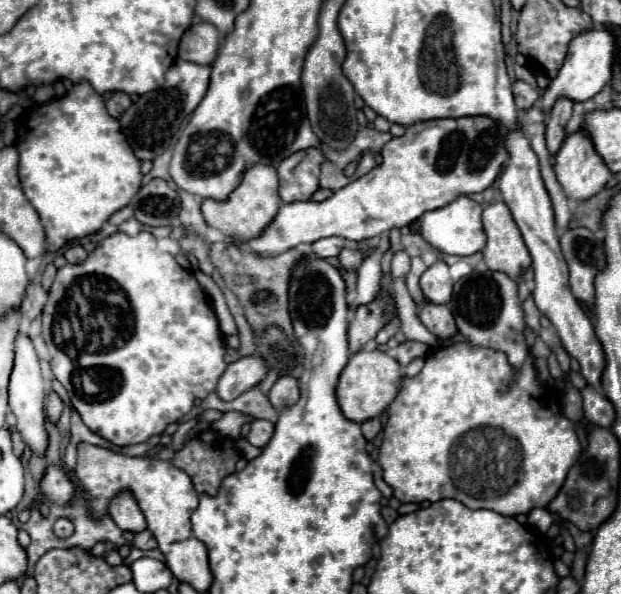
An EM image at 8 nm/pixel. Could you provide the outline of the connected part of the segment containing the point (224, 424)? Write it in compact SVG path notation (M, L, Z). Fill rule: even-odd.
M226 412L218 422L212 422L212 428L220 432L222 436L228 438L238 438L240 436L240 424L250 422L250 416L240 416L238 412Z

